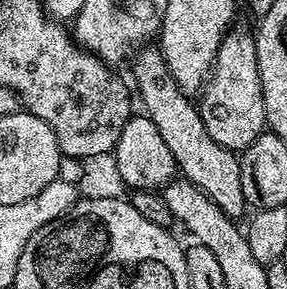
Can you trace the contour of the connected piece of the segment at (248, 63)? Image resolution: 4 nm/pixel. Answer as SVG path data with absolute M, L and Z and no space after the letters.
M229 29L220 41L210 84L202 91L198 109L206 124L206 132L210 132L213 140L227 150L243 152L259 134L265 133L266 108L258 72L256 40L251 29Z

